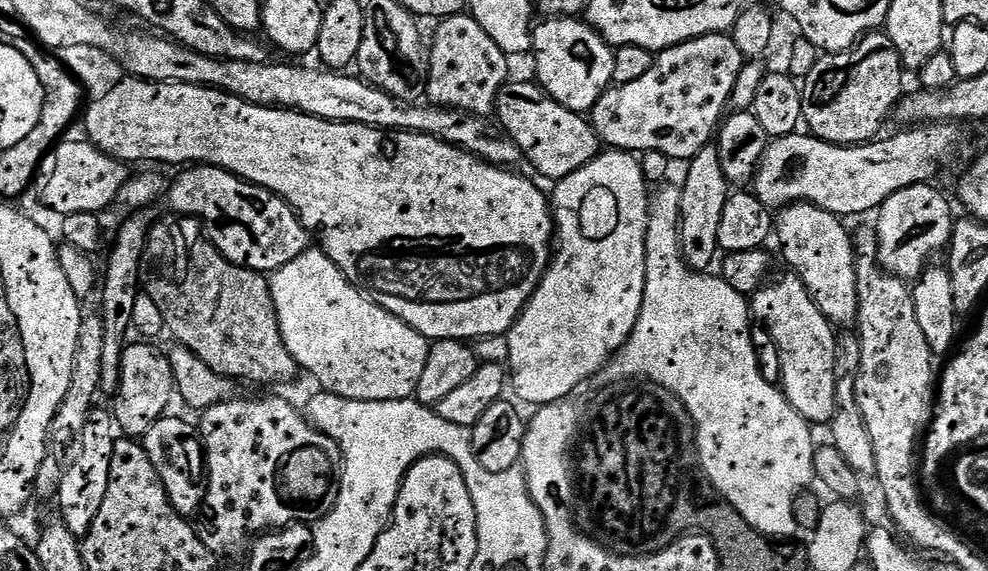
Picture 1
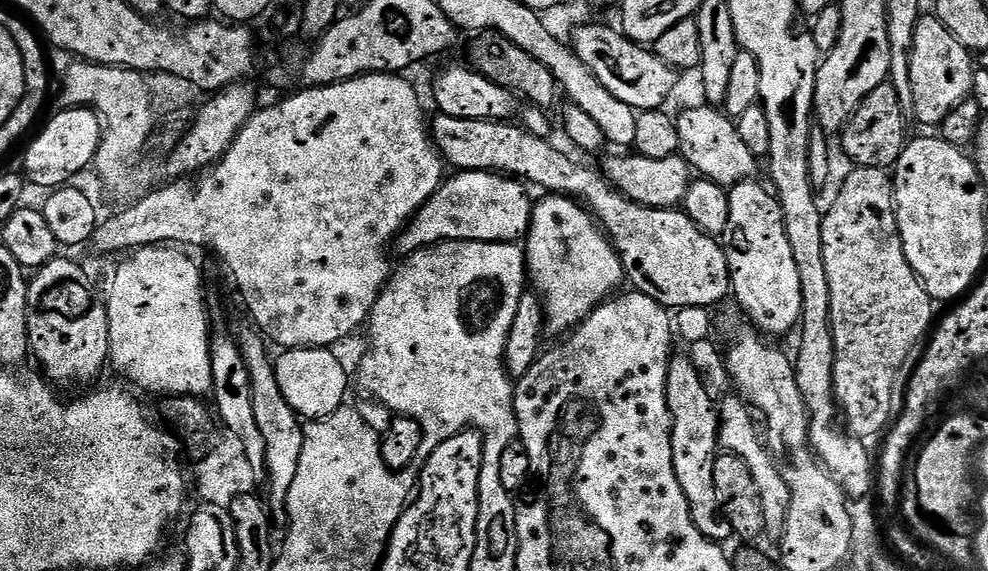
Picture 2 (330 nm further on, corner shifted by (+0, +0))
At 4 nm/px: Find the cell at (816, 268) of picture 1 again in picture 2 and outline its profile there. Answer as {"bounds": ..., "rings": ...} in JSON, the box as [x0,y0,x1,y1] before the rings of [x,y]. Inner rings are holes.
{"bounds":[675,107,758,189],"rings":[[[719,107],[688,108],[681,116],[675,117],[680,139],[679,155],[684,157],[688,167],[695,170],[703,179],[721,184],[730,189],[743,180],[753,179],[757,174],[758,158],[742,142],[742,134],[738,134],[736,121],[725,114]]]}

